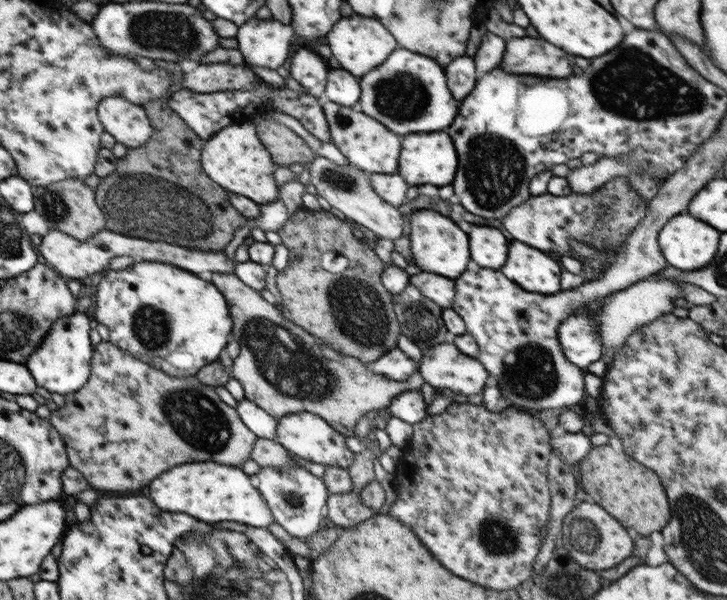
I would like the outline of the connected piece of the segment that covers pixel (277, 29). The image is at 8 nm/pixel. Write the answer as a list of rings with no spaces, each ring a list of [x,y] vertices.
[[[254,16],[238,27],[235,38],[246,65],[276,70],[288,60],[294,34],[291,24]]]

